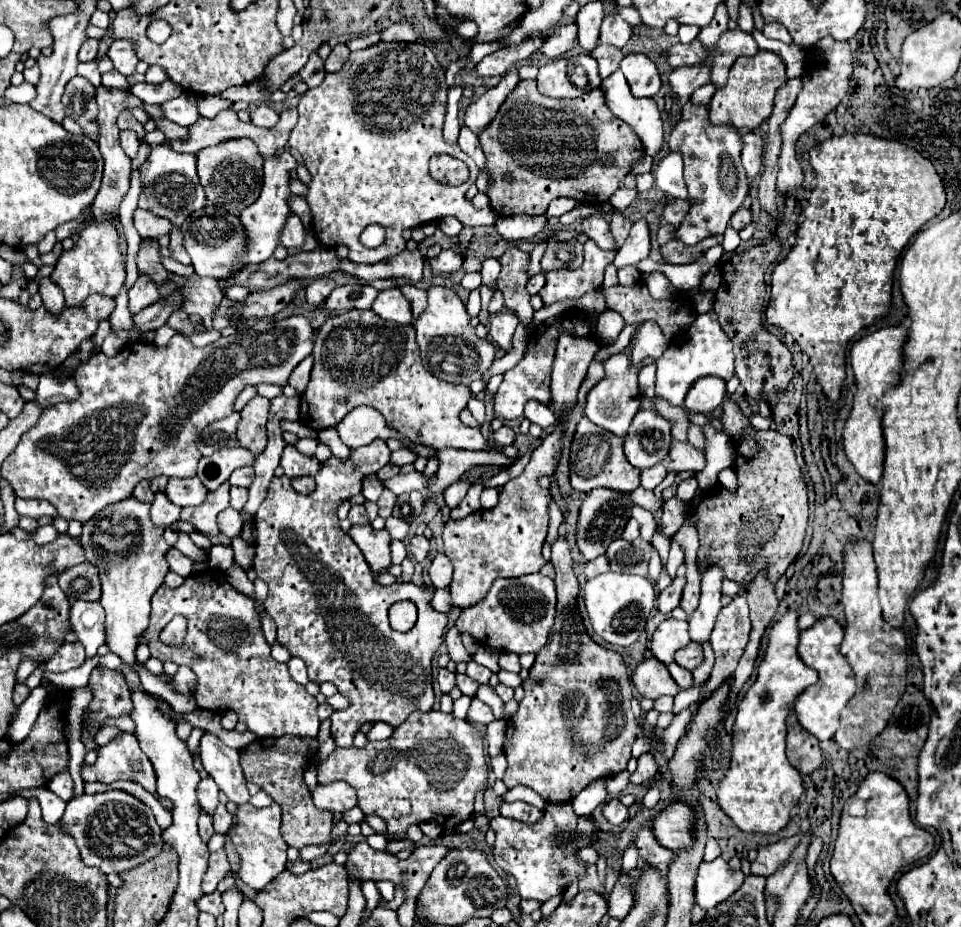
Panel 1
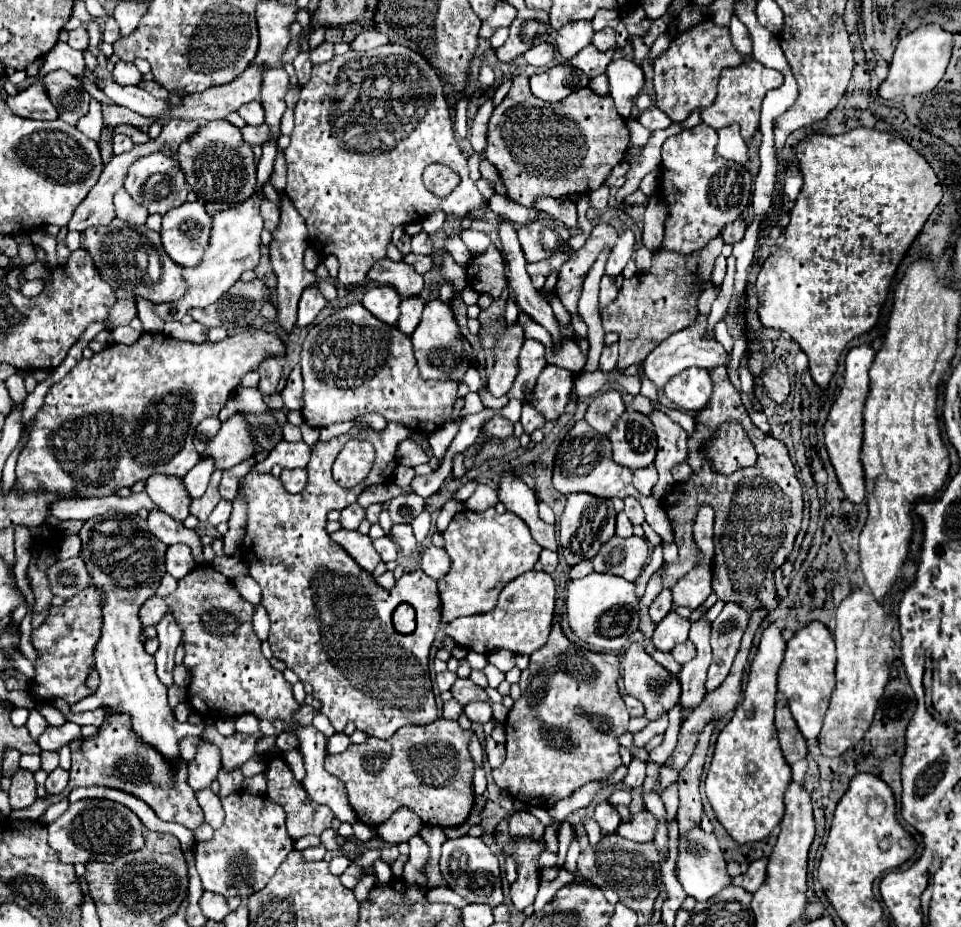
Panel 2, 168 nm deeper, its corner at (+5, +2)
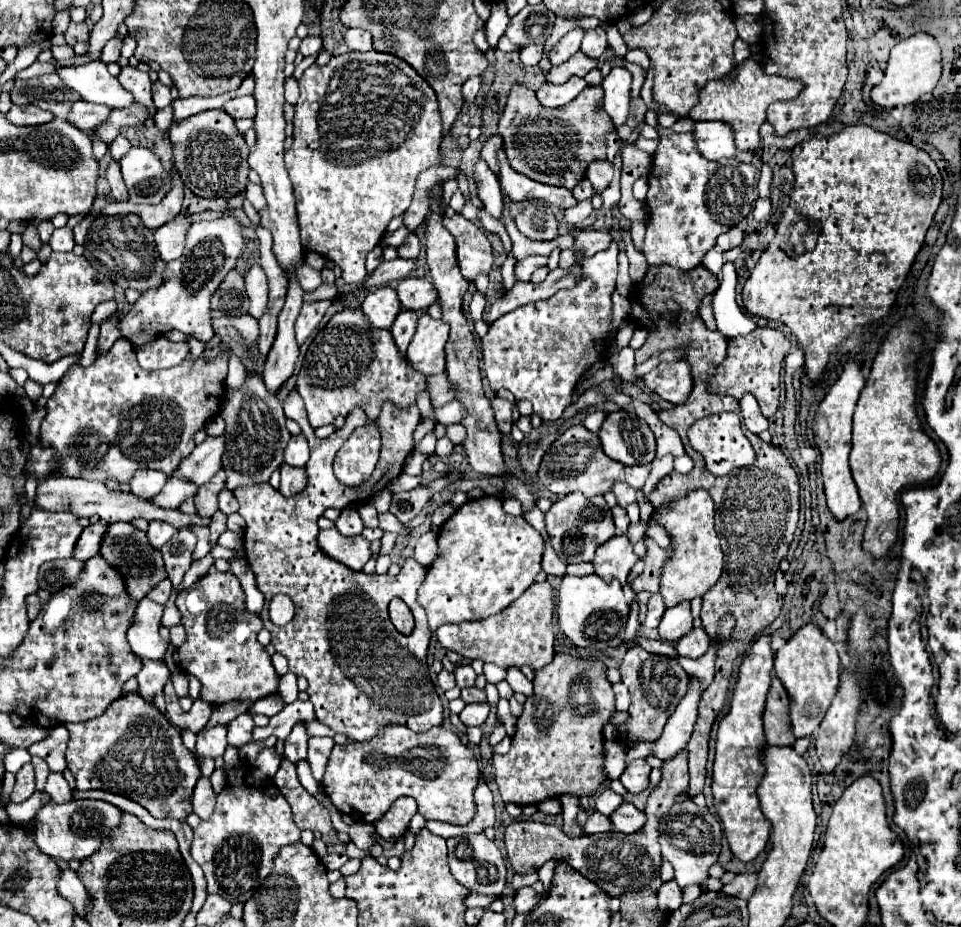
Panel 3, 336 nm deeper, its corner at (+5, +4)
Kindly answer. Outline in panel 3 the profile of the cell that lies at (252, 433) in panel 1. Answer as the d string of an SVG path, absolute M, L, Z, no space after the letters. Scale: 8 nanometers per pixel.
M224 436L206 438L198 444L190 456L186 456L170 478L188 480L196 486L206 484L220 468L222 468L222 452L224 452Z

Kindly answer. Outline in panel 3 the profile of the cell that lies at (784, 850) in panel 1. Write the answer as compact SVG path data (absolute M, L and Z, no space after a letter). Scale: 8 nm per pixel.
M738 874L730 884L722 886L722 892L734 898L748 900L756 890L756 882L758 882L756 874Z

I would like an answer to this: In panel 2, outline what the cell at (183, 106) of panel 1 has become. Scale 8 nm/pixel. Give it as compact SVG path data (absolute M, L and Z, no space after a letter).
M98 80L98 88L106 92L110 100L114 100L118 106L126 106L142 116L152 118L164 118L168 116L172 102L170 100L156 100L146 90L138 86L118 86L112 80Z

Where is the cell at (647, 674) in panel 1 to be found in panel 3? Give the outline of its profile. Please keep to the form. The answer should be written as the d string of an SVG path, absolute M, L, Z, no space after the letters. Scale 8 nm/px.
M632 646L622 664L620 664L620 680L624 686L628 686L632 704L628 708L628 720L618 726L618 742L622 742L626 748L636 746L638 742L654 742L662 734L662 728L678 702L684 698L690 676L684 672L684 668L676 662L676 658L650 654L644 648Z

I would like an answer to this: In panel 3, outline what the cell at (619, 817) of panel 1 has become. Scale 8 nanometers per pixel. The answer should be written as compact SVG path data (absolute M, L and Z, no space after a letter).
M594 812L592 816L588 816L586 824L582 826L584 830L584 836L590 836L590 834L602 834L602 832L610 832L612 830L612 824L610 824L610 818L600 814L600 812Z

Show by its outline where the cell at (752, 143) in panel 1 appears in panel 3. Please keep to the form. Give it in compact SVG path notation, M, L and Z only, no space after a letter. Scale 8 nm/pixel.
M694 122L692 134L696 138L698 152L706 160L724 160L734 158L734 134L730 132L728 124L718 122Z

